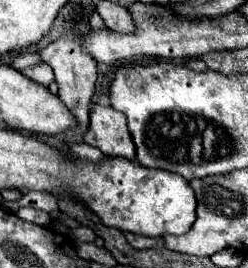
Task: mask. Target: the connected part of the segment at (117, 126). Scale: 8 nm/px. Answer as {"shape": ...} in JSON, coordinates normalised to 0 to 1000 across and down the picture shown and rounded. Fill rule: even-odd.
{"shape":[[[399,384],[367,407],[367,466],[335,511],[351,541],[407,556],[440,586],[544,586],[544,541],[528,526],[512,451],[496,422],[456,399],[415,399]]]}

